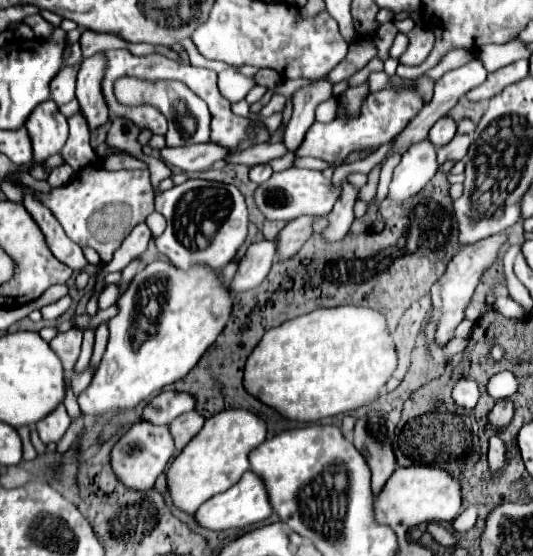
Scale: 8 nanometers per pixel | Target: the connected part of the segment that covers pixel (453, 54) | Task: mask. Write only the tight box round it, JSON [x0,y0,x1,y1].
[425,49,473,81]

